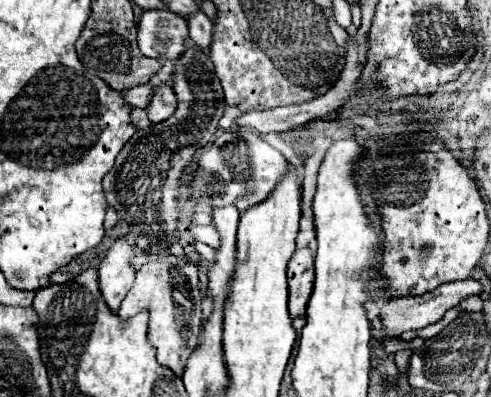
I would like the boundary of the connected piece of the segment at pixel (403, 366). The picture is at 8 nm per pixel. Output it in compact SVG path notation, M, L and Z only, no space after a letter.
M403 349L403 351L395 353L395 363L399 367L399 373L407 373L407 367L409 367L409 361L411 361L413 353L415 353L413 349Z

